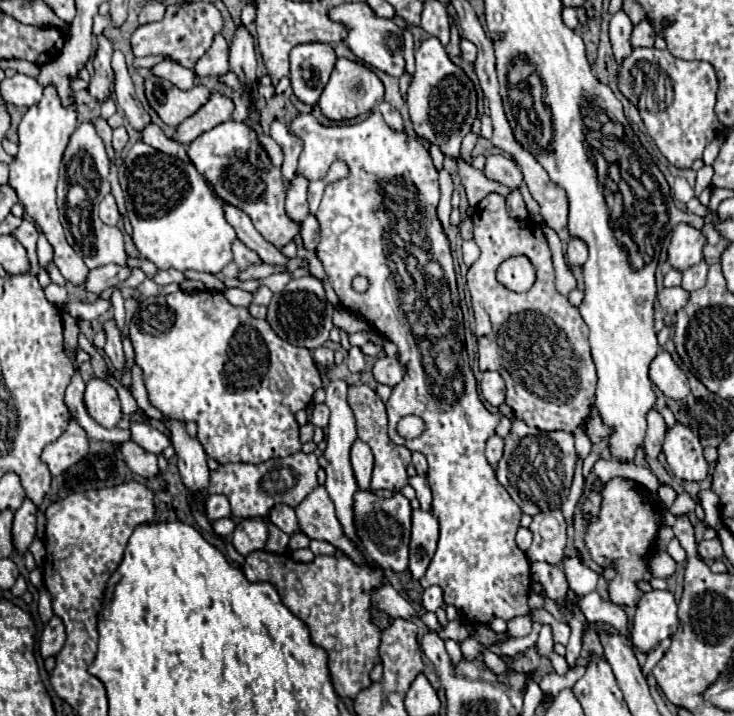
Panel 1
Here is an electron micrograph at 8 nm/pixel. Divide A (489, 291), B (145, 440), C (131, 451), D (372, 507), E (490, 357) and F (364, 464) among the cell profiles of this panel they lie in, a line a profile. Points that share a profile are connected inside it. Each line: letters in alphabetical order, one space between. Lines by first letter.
A E
B
C
D
F

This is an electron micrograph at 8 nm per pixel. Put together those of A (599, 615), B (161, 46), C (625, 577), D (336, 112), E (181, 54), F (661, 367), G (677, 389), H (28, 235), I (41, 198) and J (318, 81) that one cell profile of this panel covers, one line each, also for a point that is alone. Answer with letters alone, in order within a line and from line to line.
A
B E
C
D
F G
H
I
J

